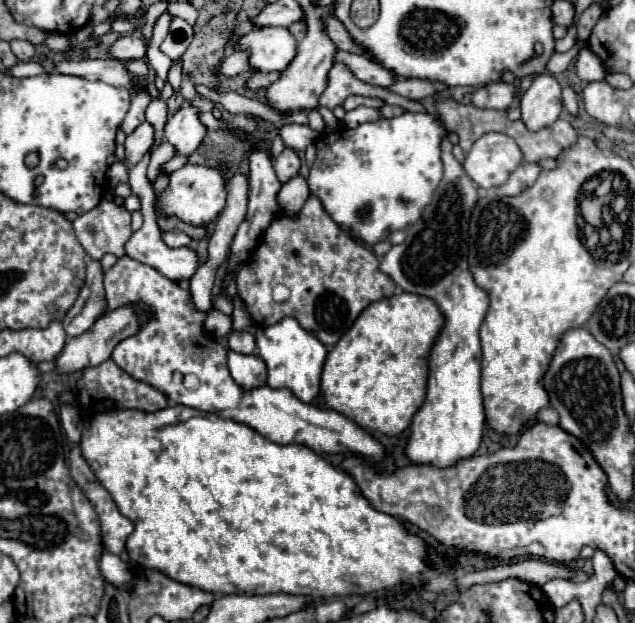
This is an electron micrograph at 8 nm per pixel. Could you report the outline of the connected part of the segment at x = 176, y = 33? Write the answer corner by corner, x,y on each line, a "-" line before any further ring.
172,18
168,36
166,36
166,40
162,42
160,50
162,50
166,56
170,56
172,62
174,62
174,58
182,56
184,50
190,46
192,36
194,36
194,30
192,30
192,26
190,26
188,22
184,22
182,18

